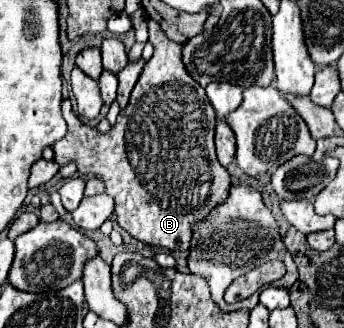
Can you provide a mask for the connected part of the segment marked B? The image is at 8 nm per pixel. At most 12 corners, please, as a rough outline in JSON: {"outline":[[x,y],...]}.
{"outline":[[180,44],[154,56],[110,132],[64,100],[60,166],[98,174],[118,226],[188,250],[232,182]]}

